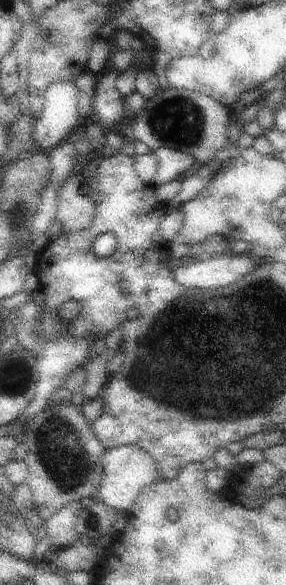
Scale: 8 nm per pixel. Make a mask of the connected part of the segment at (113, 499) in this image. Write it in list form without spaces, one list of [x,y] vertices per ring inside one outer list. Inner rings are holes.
[[[137,445],[113,447],[103,453],[103,479],[97,497],[113,511],[129,511],[135,499],[139,499],[139,495],[143,493],[143,489],[155,485],[157,481],[161,481],[161,473],[155,465],[155,459],[147,451],[143,451]]]

